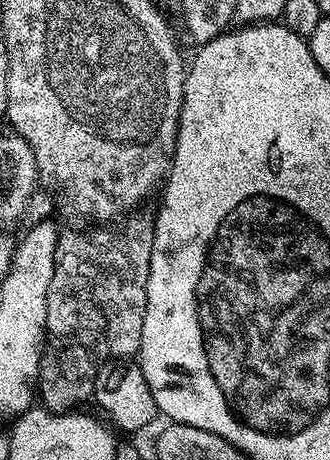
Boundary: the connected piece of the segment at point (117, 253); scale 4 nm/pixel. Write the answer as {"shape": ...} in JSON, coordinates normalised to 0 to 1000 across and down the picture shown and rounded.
{"shape":[[[418,472],[385,474],[382,496],[336,511],[321,498],[297,498],[288,511],[197,500],[179,509],[158,620],[145,620],[139,648],[139,741],[109,826],[112,865],[142,893],[203,900],[245,887],[236,883],[282,861],[291,820],[321,789],[382,785],[415,774],[436,715],[467,476],[406,474]]]}

